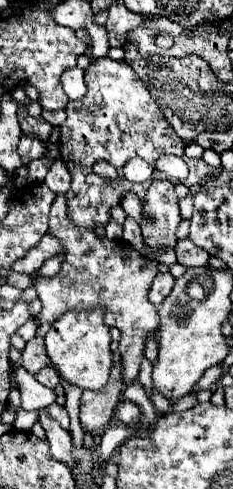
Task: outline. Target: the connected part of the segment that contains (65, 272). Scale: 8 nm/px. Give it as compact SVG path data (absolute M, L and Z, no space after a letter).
M58 194L54 204L52 204L49 218L50 234L54 234L54 238L58 238L64 246L64 262L58 270L58 274L54 278L38 278L34 288L38 292L38 298L42 302L42 310L38 312L38 320L40 324L52 324L56 322L64 312L68 310L76 310L76 312L84 312L84 310L94 310L94 308L104 308L104 324L106 326L114 326L122 332L120 338L120 356L122 356L122 364L124 364L124 372L122 378L124 382L132 382L136 380L138 372L140 372L140 364L144 358L144 342L148 336L152 336L152 332L158 328L158 312L156 306L148 302L148 290L152 286L154 276L158 274L158 262L152 258L146 258L142 254L138 254L136 250L124 248L128 246L126 242L118 242L118 240L108 240L108 238L100 238L96 236L94 230L90 228L82 228L76 226L70 216L68 216L68 204L66 204L66 196Z

